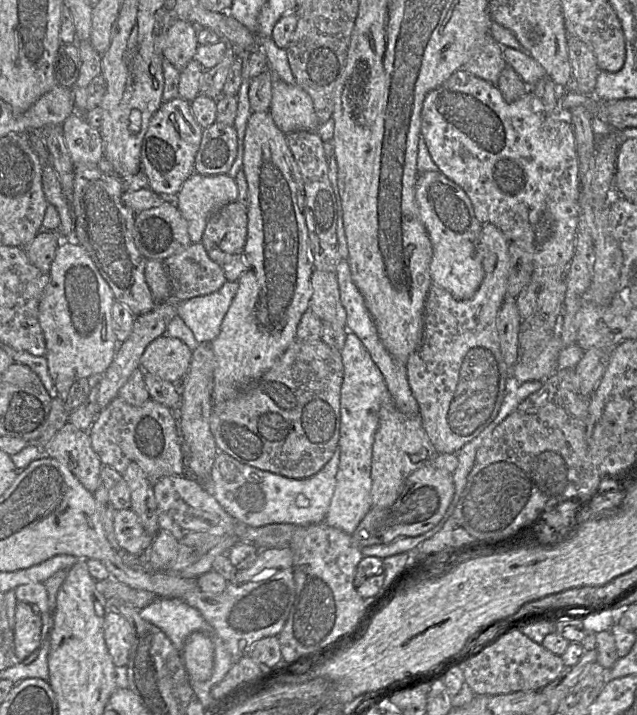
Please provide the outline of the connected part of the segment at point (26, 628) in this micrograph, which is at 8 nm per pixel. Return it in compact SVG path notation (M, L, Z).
M18 602L15 612L14 646L16 657L24 660L41 646L42 618L34 607Z

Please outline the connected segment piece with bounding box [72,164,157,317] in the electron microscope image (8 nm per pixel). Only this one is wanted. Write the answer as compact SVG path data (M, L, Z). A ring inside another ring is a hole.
M77 164L74 166L72 191L72 221L74 238L90 256L101 276L110 286L115 300L124 304L136 317L151 311L156 301L145 279L147 259L139 252L133 237L134 211L123 204L121 197L125 190L124 181L115 174L102 172L97 164Z

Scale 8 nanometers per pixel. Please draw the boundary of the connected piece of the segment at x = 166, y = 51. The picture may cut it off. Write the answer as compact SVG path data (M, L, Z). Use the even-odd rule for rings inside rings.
M176 20L168 28L163 40L163 56L178 70L182 70L194 59L199 43L198 28L185 20Z

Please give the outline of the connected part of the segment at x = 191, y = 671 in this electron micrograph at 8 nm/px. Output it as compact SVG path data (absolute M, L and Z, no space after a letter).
M195 631L185 640L181 657L189 680L203 682L208 680L214 668L214 644L211 638Z

